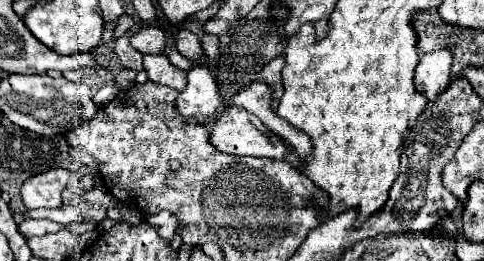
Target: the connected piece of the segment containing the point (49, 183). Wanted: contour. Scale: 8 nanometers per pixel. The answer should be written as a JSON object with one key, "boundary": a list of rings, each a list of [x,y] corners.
{"boundary":[[[51,169],[35,175],[23,183],[21,195],[27,209],[39,207],[61,207],[61,191],[69,183],[71,173],[67,169]]]}

